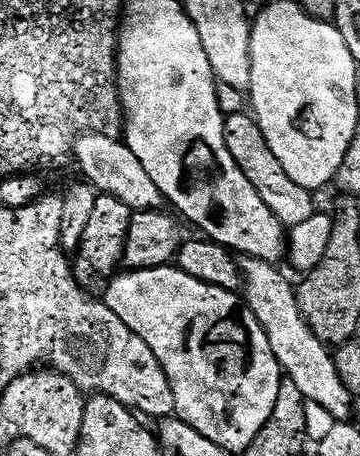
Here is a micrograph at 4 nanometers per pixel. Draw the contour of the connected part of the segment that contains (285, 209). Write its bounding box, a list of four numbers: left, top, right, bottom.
[224,111,318,227]

